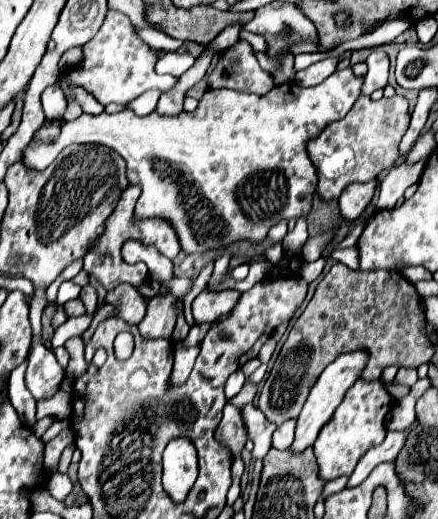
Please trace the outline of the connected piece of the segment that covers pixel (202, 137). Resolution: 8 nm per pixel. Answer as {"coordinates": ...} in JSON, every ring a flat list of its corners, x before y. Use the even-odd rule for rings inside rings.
{"coordinates":[[352,68,336,70,322,84,304,88,296,82,274,86,264,96,236,92,230,88,218,88,204,92,198,108,194,112,182,112,180,116,160,116,152,112,148,116,136,116,132,110,122,110,116,114,102,112,98,116,82,114,80,118,66,122,56,142,44,144,32,140,24,150,24,162,30,168,44,170,56,156,70,144,104,144,116,150,128,164,128,182,138,184,142,194,136,202,134,220,144,218,168,218,176,226,176,236,186,254,208,252,228,248,234,242,246,240,250,244,262,244,268,230,278,224,282,218,302,218,312,210,312,198,316,194,318,174,308,158,306,142,316,138,324,126,332,120,340,120,348,114,354,102,362,96,360,90,364,78,356,76],[156,162,168,162,168,172,162,176,156,170],[246,184,252,184,254,190,246,190]]}

